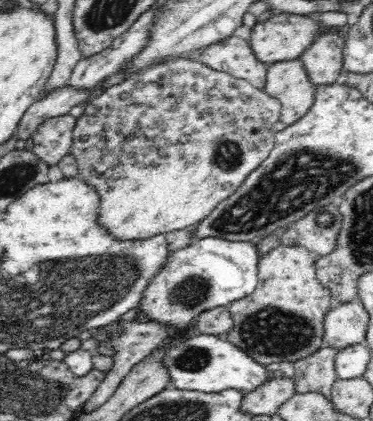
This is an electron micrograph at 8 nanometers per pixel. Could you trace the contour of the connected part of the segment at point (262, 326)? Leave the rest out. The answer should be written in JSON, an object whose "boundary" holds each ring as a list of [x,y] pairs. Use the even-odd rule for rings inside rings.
{"boundary":[[[282,244],[267,252],[267,255],[260,258],[258,262],[259,282],[256,289],[250,295],[228,305],[234,324],[229,332],[220,335],[221,338],[234,343],[254,358],[255,362],[265,366],[271,362],[304,359],[323,347],[324,320],[326,314],[333,308],[334,302],[331,291],[317,280],[315,262],[316,256],[299,244],[291,246]]]}

